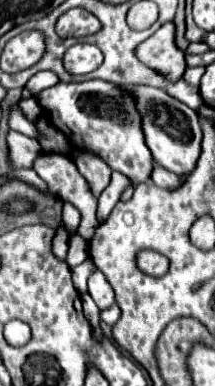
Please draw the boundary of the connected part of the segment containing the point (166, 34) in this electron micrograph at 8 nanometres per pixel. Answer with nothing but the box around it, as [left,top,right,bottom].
[138,23,186,83]

